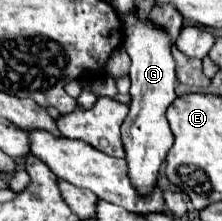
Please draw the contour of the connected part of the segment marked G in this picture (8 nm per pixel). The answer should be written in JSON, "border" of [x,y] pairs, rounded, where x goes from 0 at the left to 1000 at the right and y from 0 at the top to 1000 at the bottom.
{"border":[[[626,90],[563,127],[563,226],[590,253],[590,471],[563,552],[545,561],[563,724],[581,760],[581,814],[626,887],[689,878],[707,842],[716,751],[743,724],[761,661],[779,661],[779,597],[743,534],[752,480],[779,462],[788,425],[788,271],[770,253],[770,190],[743,136],[671,118],[671,100]]]}

